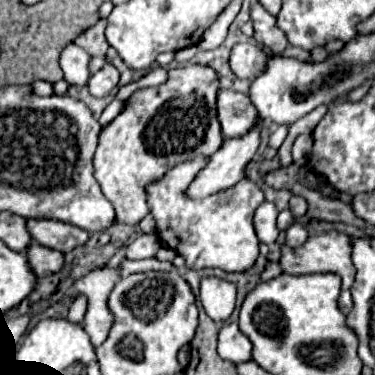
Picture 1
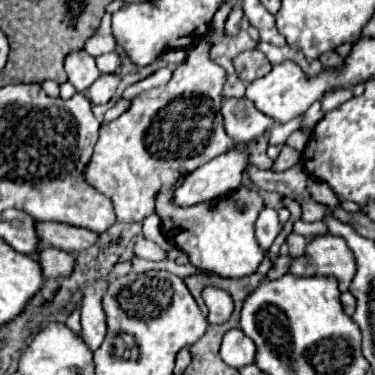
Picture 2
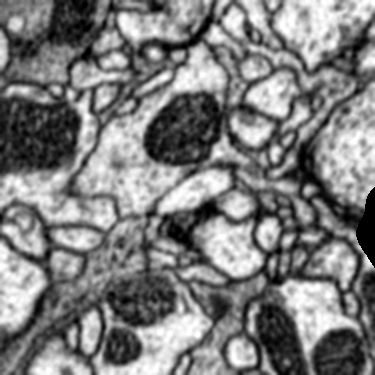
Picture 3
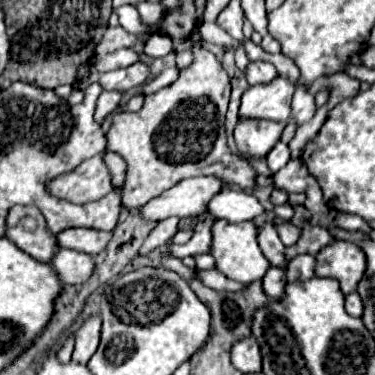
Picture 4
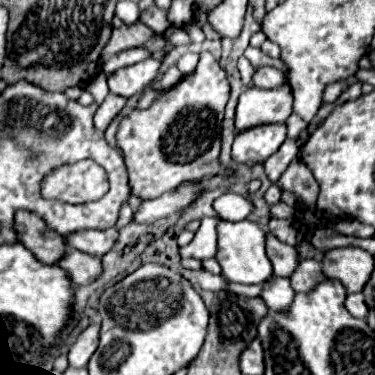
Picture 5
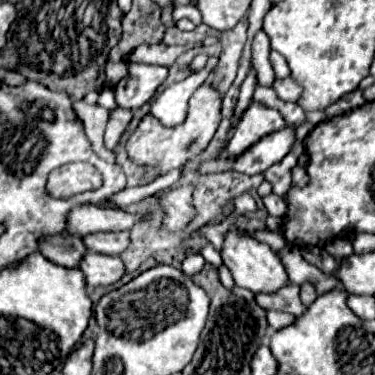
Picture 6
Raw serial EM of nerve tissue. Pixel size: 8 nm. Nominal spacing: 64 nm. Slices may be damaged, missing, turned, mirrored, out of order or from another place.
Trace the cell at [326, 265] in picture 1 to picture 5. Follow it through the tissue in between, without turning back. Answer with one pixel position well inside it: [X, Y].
[354, 267]

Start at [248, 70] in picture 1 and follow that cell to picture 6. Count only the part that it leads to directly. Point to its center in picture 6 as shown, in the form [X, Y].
[290, 92]

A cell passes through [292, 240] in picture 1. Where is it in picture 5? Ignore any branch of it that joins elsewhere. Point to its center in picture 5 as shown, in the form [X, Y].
[309, 276]

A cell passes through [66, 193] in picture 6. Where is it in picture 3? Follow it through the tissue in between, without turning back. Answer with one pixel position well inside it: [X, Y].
[180, 129]

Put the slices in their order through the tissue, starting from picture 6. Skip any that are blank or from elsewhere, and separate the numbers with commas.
6, 5, 4, 3, 2, 1

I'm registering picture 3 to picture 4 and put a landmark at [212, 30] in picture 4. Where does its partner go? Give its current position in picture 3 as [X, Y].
[212, 30]

